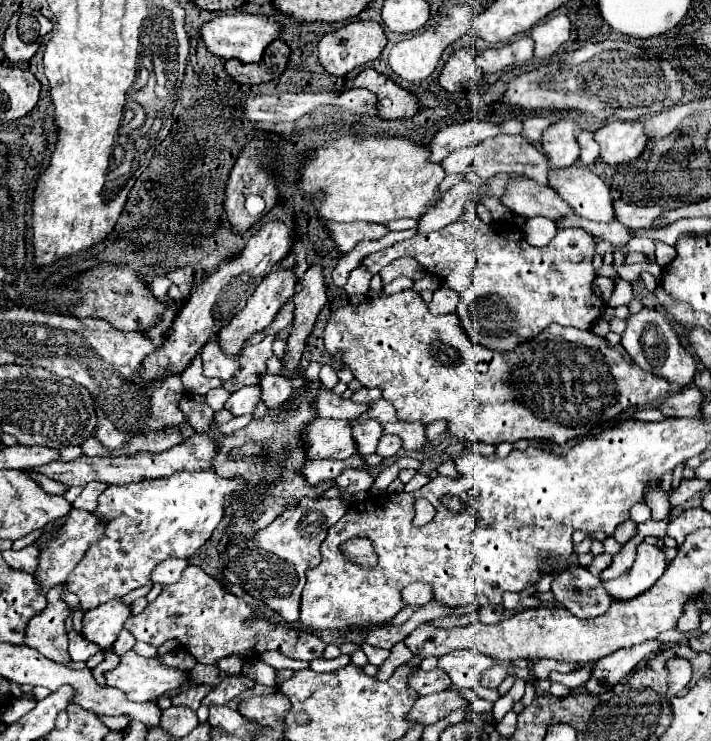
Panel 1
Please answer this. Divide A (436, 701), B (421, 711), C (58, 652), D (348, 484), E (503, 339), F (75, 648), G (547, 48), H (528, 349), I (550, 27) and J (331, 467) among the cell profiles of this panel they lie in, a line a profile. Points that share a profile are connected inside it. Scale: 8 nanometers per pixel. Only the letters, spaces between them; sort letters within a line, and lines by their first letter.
A B
C
D
E
F
G I
H
J

